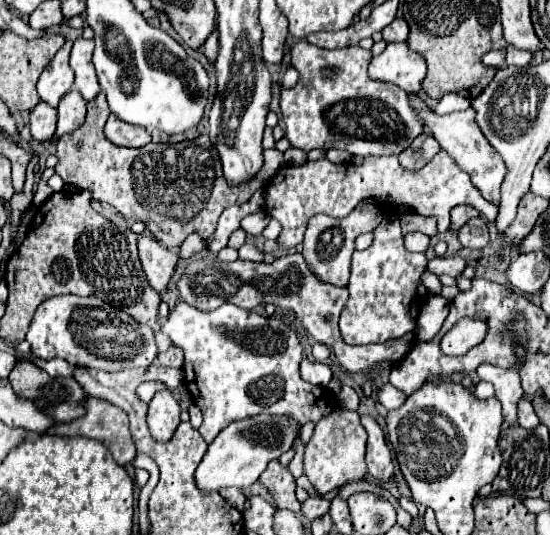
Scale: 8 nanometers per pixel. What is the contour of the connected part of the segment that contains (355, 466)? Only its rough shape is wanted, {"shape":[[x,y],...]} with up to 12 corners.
{"shape":[[357,411],[323,417],[305,449],[305,475],[324,495],[365,473]]}

